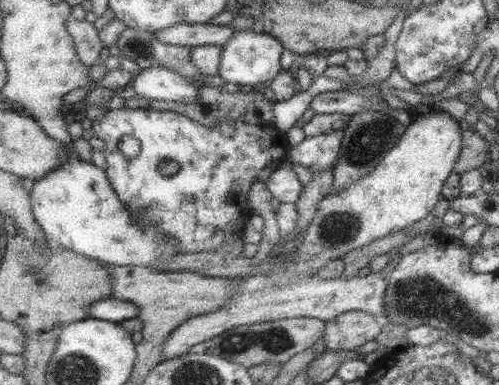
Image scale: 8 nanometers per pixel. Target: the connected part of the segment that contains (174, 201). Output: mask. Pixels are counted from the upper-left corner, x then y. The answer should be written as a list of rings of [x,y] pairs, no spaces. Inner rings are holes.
[[[108,109],[105,111],[104,115],[101,115],[96,121],[92,122],[91,130],[93,132],[92,136],[95,138],[100,138],[104,142],[104,159],[105,159],[105,170],[104,173],[108,178],[111,188],[115,191],[115,194],[119,197],[119,200],[129,209],[129,212],[136,218],[137,226],[141,230],[155,230],[161,234],[161,238],[165,236],[167,239],[171,239],[176,246],[179,253],[192,253],[201,251],[212,251],[215,250],[219,245],[223,243],[230,243],[226,238],[233,237],[234,234],[240,236],[243,234],[244,229],[249,225],[249,218],[252,215],[251,210],[247,206],[247,191],[249,186],[255,181],[255,175],[261,168],[265,166],[275,167],[287,158],[288,150],[291,146],[288,145],[285,132],[280,132],[279,130],[265,125],[260,124],[245,124],[240,120],[220,120],[220,122],[213,123],[212,126],[203,126],[202,124],[196,124],[192,120],[189,120],[186,116],[179,114],[178,112],[173,112],[169,110],[157,110],[157,109]],[[121,136],[133,136],[140,142],[140,151],[135,157],[123,157],[123,154],[119,149],[117,149],[117,142]],[[161,159],[171,159],[178,164],[178,171],[171,175],[170,177],[163,176],[159,174],[157,170],[157,163]]]

